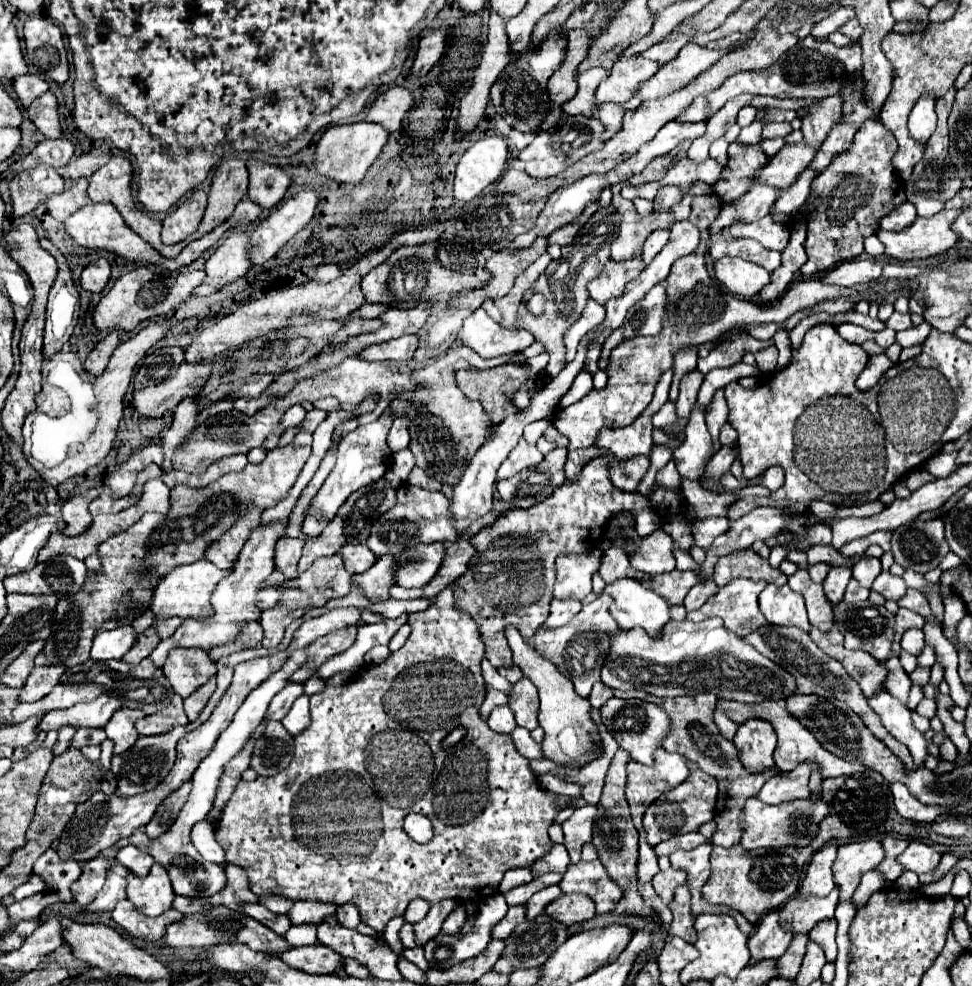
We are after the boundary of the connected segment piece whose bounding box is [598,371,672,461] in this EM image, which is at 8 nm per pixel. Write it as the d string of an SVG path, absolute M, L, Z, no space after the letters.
M666 371L660 377L658 389L654 393L652 403L642 411L642 415L636 419L636 423L628 427L616 427L616 429L604 429L598 435L598 447L610 449L618 459L626 461L636 455L650 455L652 451L652 415L668 401L668 389L672 383L672 371Z

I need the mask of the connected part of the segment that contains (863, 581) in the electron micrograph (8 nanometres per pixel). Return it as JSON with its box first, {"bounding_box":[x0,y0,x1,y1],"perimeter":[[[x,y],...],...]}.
{"bounding_box":[854,557,882,589],"perimeter":[[[862,557],[858,561],[858,565],[854,565],[854,579],[862,587],[870,589],[872,587],[872,581],[880,575],[880,571],[882,571],[880,559],[876,559],[876,557]]]}

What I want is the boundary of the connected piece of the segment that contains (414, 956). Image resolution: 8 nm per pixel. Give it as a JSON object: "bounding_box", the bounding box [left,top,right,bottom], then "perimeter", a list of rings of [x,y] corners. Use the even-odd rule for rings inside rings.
{"bounding_box":[402,947,430,969],"perimeter":[[[414,947],[414,949],[404,949],[402,953],[403,957],[408,959],[408,961],[414,963],[414,965],[418,965],[420,969],[428,969],[430,965],[428,965],[428,961],[424,959],[424,949],[423,947]]]}

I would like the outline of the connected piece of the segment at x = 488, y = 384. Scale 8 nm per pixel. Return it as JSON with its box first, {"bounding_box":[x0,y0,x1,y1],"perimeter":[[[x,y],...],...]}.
{"bounding_box":[456,363,530,427],"perimeter":[[[506,363],[494,369],[486,369],[486,371],[476,371],[476,369],[468,369],[468,371],[458,371],[456,373],[456,385],[460,387],[460,391],[472,399],[472,401],[480,401],[484,411],[490,417],[488,427],[496,427],[498,423],[504,421],[506,415],[512,413],[514,403],[512,397],[516,391],[520,391],[530,379],[530,367],[528,365],[520,365],[520,363]]]}

